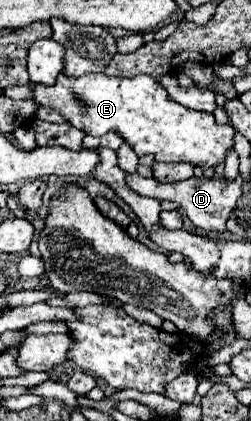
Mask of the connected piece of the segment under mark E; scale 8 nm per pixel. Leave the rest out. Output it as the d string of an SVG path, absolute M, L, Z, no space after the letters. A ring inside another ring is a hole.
M62 72L58 74L56 84L52 86L32 84L32 94L40 106L56 110L58 114L64 116L66 122L80 128L82 132L92 134L92 136L104 136L106 132L118 132L138 156L154 156L156 162L190 162L190 164L216 166L218 162L224 162L226 150L232 148L234 144L234 128L230 124L218 126L214 122L214 114L190 110L170 100L166 88L162 88L160 82L154 80L152 76L116 78L108 74L84 74L80 78L72 78Z

